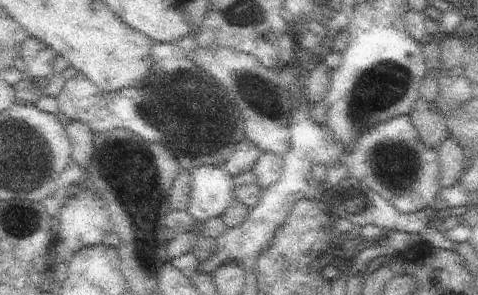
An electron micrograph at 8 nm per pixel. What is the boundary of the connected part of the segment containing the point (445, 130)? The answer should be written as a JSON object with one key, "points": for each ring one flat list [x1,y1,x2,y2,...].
{"points":[[421,97,409,116,422,141,432,149,438,150,444,140,451,136,446,118,435,101,431,102]]}

